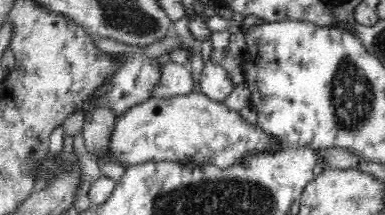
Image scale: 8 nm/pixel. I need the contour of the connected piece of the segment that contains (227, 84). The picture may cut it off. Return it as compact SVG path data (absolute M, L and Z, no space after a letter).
M209 61L204 64L203 74L201 74L201 94L207 96L209 100L225 105L225 99L233 92L234 84L231 76L225 68Z

